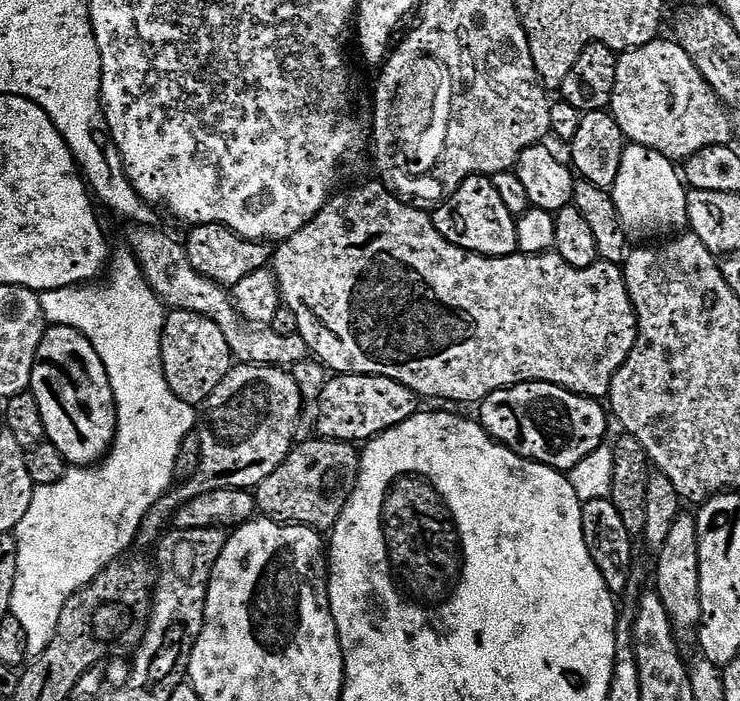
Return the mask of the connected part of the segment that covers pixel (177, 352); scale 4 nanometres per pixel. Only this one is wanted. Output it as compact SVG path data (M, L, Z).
M172 310L165 315L162 334L162 366L166 382L178 398L193 406L203 405L218 390L222 378L234 367L234 357L222 330L210 318L193 312Z

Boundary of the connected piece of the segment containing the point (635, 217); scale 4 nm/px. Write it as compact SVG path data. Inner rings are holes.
M629 143L625 147L610 195L620 216L620 225L633 241L652 242L683 229L688 223L688 194L677 165L667 156L644 144Z

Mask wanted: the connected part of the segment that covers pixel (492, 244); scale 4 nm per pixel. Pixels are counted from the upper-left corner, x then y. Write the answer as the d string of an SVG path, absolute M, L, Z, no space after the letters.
M471 176L458 186L449 200L443 201L431 213L436 228L451 244L457 244L466 252L476 252L480 256L514 256L518 247L516 240L517 217L512 217L502 193L496 189L497 181L491 176Z

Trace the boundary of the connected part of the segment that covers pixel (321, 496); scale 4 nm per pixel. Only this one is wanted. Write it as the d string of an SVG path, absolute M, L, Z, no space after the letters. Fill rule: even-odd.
M301 439L293 447L287 458L280 463L279 470L270 474L268 490L270 494L278 492L280 488L292 488L292 492L294 488L306 490L306 514L302 514L304 524L307 528L331 530L356 488L356 479L360 477L360 452L355 443L346 440L315 439ZM296 482L302 482L304 486L296 486Z

